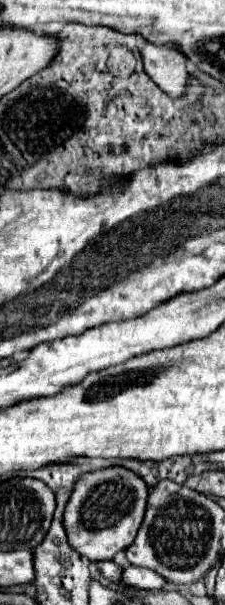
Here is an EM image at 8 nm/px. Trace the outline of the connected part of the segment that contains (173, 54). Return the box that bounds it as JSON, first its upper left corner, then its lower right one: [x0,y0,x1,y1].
[142,41,186,97]

